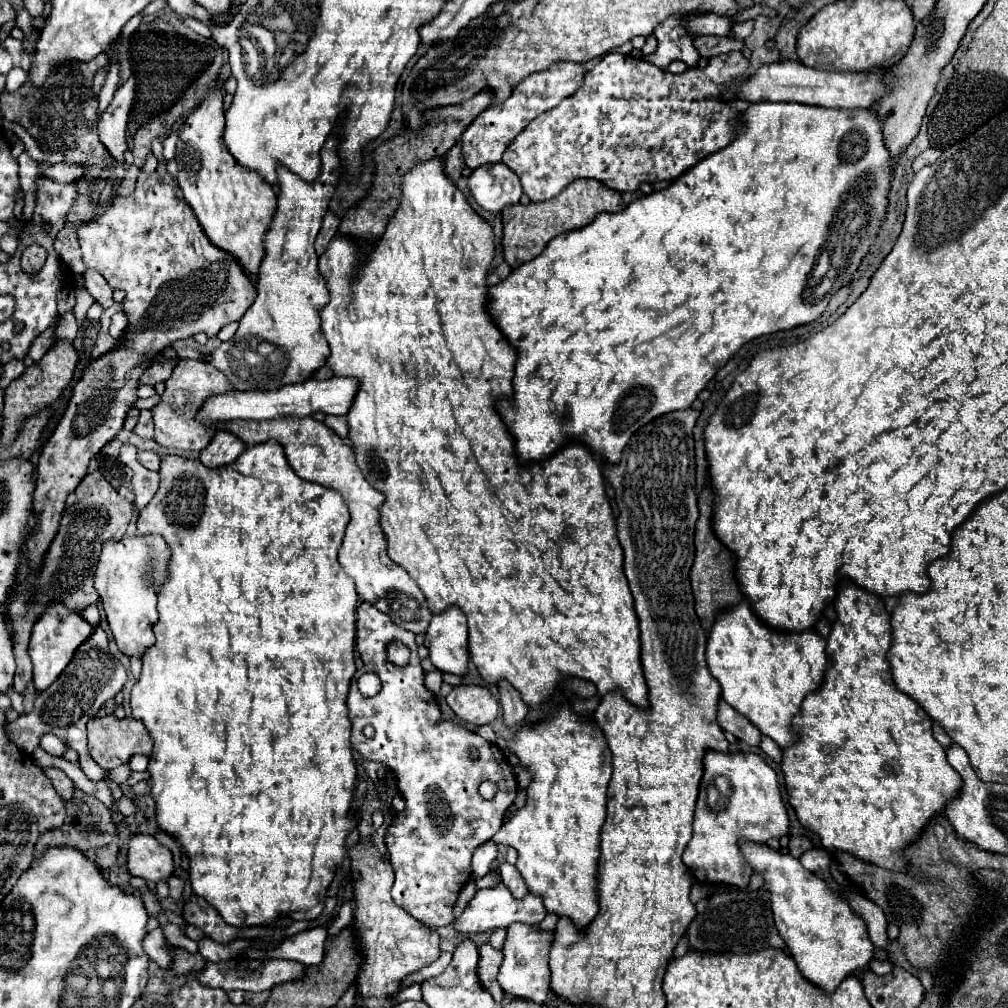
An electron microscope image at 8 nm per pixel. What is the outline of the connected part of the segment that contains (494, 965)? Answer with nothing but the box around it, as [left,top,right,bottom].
[478,943,504,1001]

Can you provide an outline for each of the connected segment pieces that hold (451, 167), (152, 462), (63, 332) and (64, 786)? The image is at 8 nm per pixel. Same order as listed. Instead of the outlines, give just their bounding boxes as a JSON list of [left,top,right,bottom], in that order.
[[444,142,466,181],[138,451,160,471],[56,310,79,342],[44,767,74,801]]

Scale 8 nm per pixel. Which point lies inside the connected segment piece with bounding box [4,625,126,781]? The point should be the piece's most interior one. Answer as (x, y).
(93, 676)

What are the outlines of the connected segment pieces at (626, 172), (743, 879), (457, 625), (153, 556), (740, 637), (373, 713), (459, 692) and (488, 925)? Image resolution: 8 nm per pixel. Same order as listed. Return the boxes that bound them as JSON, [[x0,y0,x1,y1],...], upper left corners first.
[[502,51,748,201],[684,751,788,887],[424,605,468,675],[94,535,168,657],[706,599,826,747],[348,603,516,925],[446,685,500,725],[454,883,546,933]]

